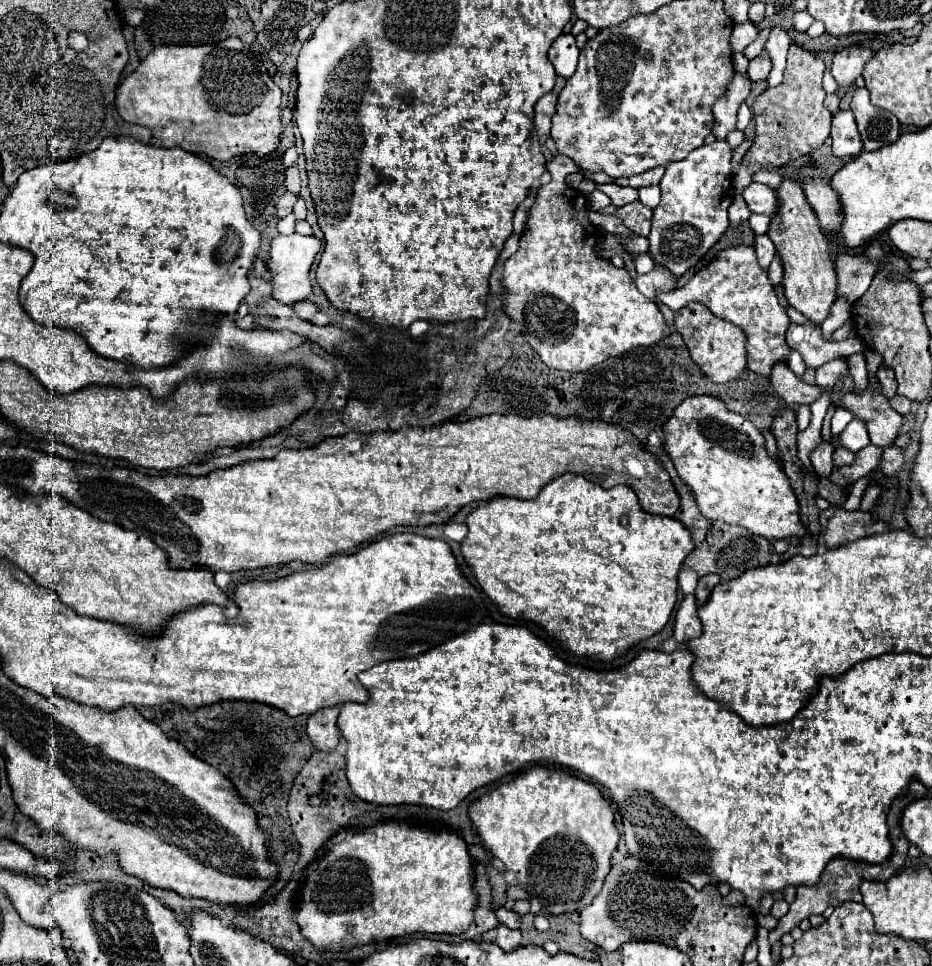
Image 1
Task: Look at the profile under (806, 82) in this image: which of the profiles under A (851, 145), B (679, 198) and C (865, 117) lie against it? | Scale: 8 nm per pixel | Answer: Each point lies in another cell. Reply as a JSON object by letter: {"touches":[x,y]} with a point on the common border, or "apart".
{"A":{"touches":[830,124]},"B":{"touches":[732,184]},"C":"apart"}

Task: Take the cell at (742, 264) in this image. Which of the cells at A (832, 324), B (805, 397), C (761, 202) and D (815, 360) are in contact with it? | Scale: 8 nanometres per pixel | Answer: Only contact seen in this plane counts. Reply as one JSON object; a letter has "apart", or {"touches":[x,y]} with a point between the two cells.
{"A":"apart","B":{"touches":[773,366]},"C":"apart","D":{"touches":[785,338]}}

